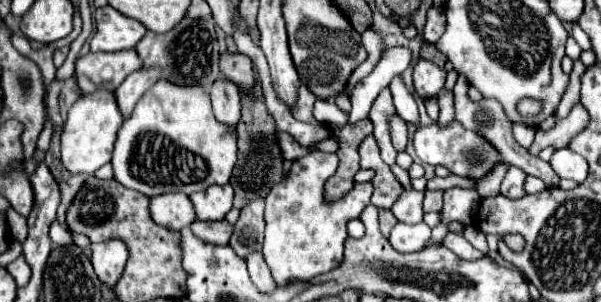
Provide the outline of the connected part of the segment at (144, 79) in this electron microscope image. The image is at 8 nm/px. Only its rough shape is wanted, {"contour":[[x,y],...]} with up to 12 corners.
{"contour":[[161,67],[131,73],[115,91],[127,119],[141,95],[161,79]]}

